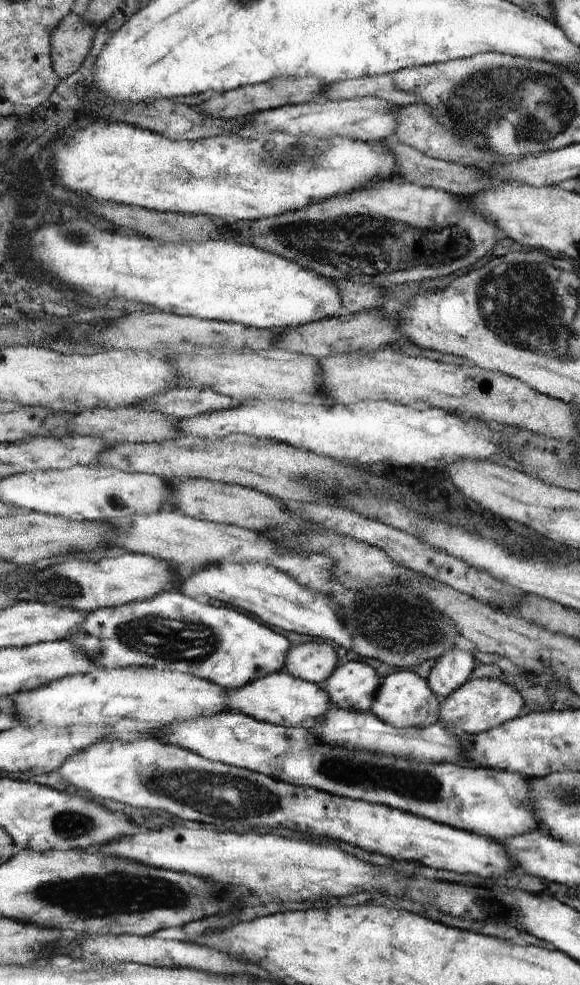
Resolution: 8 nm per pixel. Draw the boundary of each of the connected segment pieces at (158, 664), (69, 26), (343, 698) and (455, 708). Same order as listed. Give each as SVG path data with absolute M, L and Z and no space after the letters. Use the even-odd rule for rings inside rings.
M182 591L149 601L89 614L83 632L71 639L108 669L150 667L190 673L218 683L228 691L246 687L284 670L290 642L228 606L200 604Z
M76 12L63 20L53 34L52 47L55 69L61 79L72 76L82 68L88 54L92 52L97 29L92 23L87 24L87 20Z
M348 661L337 665L324 688L329 700L338 709L370 711L375 702L380 678L378 674L361 661Z
M488 677L468 679L462 687L457 688L452 695L440 702L440 723L455 726L472 736L520 717L522 715L520 710L524 706L522 696L512 685Z

